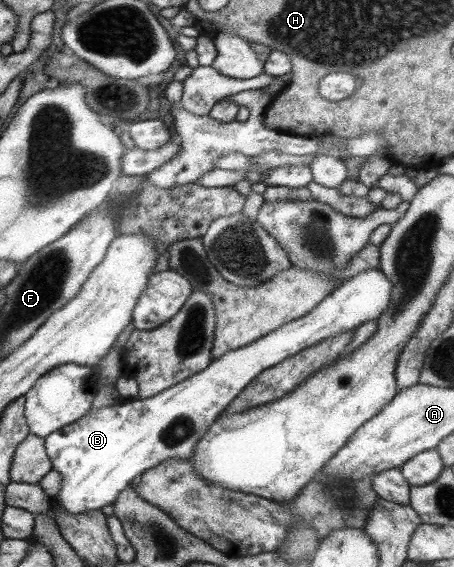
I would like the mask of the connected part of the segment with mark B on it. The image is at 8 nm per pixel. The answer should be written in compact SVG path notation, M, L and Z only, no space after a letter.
M367 269L350 277L349 279L343 280L337 287L334 287L331 290L331 293L328 293L319 303L316 305L309 313L305 313L303 317L297 317L293 321L288 321L285 325L277 327L277 329L271 331L269 334L259 338L257 341L251 342L249 345L241 346L239 349L233 349L217 357L209 362L207 368L200 370L199 373L194 373L192 377L188 377L167 389L164 389L162 392L157 393L153 397L147 397L145 399L135 399L132 401L121 401L115 403L112 406L100 407L96 410L88 410L88 412L80 417L77 421L62 427L61 429L55 430L53 433L50 433L47 437L43 438L45 453L49 457L52 469L56 473L59 473L61 477L60 481L60 490L59 493L56 493L56 496L51 500L51 504L55 504L60 510L69 513L85 513L89 510L100 510L103 505L112 504L121 491L124 491L124 488L130 485L130 483L135 480L141 473L145 473L147 469L153 469L155 465L160 464L163 460L169 458L181 458L182 460L187 460L189 457L192 457L192 450L194 449L197 442L200 440L200 437L209 429L209 426L220 416L220 413L229 405L230 401L235 399L235 396L252 380L255 379L263 370L269 369L274 365L277 365L281 360L287 359L296 353L299 353L301 350L305 350L308 347L311 347L317 342L324 341L325 339L335 336L335 334L347 332L349 330L355 331L355 329L365 323L365 321L371 321L371 319L377 319L382 313L383 310L387 307L389 303L390 293L392 292L392 283L383 275L383 272L378 271L377 269Z

